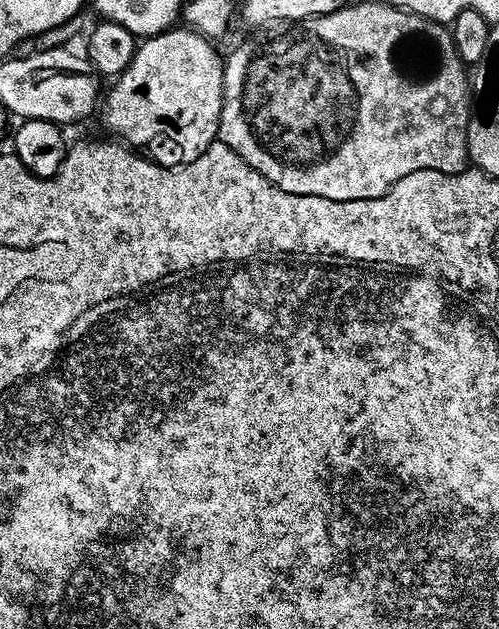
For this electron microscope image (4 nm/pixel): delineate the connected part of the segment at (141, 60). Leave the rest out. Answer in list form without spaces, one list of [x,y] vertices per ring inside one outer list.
[[[173,26],[167,32],[141,39],[130,66],[126,66],[126,70],[111,81],[112,89],[109,92],[107,89],[103,97],[98,117],[104,123],[105,130],[113,132],[116,135],[113,137],[119,138],[125,145],[143,150],[164,168],[179,168],[194,162],[194,158],[198,158],[211,144],[217,143],[220,134],[220,115],[224,105],[224,60],[212,44],[215,43],[209,37],[193,32],[187,26]]]

